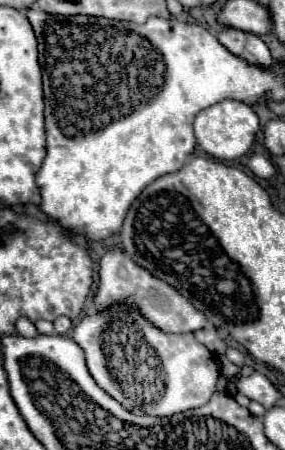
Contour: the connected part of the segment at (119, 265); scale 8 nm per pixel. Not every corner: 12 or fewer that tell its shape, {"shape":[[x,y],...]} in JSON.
{"shape":[[118,249],[100,261],[94,303],[140,309],[170,333],[208,321],[172,285]]}

